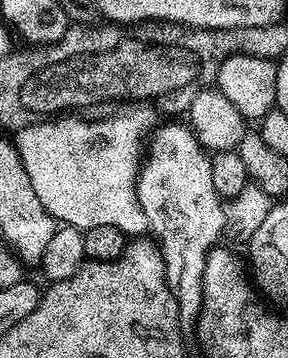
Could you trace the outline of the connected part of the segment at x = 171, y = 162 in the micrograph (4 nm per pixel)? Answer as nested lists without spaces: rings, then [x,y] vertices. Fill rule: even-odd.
[[[167,124],[156,130],[151,145],[148,148],[146,145],[145,159],[138,169],[135,192],[147,219],[147,228],[152,232],[150,235],[162,256],[167,285],[179,311],[179,327],[184,330],[194,329],[201,310],[202,276],[205,274],[207,255],[220,243],[219,235],[222,234],[223,228],[225,232],[225,204],[219,199],[217,190],[213,190],[211,156],[199,145],[199,140],[190,127]]]

